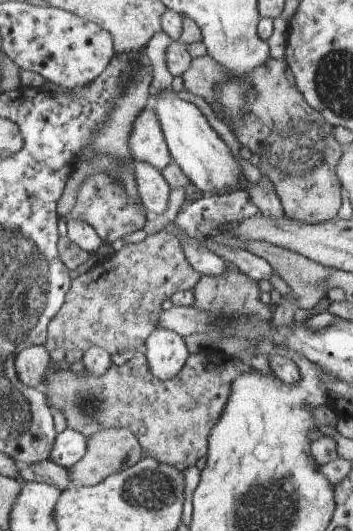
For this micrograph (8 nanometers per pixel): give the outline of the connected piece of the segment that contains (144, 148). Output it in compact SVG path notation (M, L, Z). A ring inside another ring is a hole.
M147 106L139 114L132 126L129 137L130 153L133 160L152 164L163 171L173 160L166 134L158 112L152 106Z

